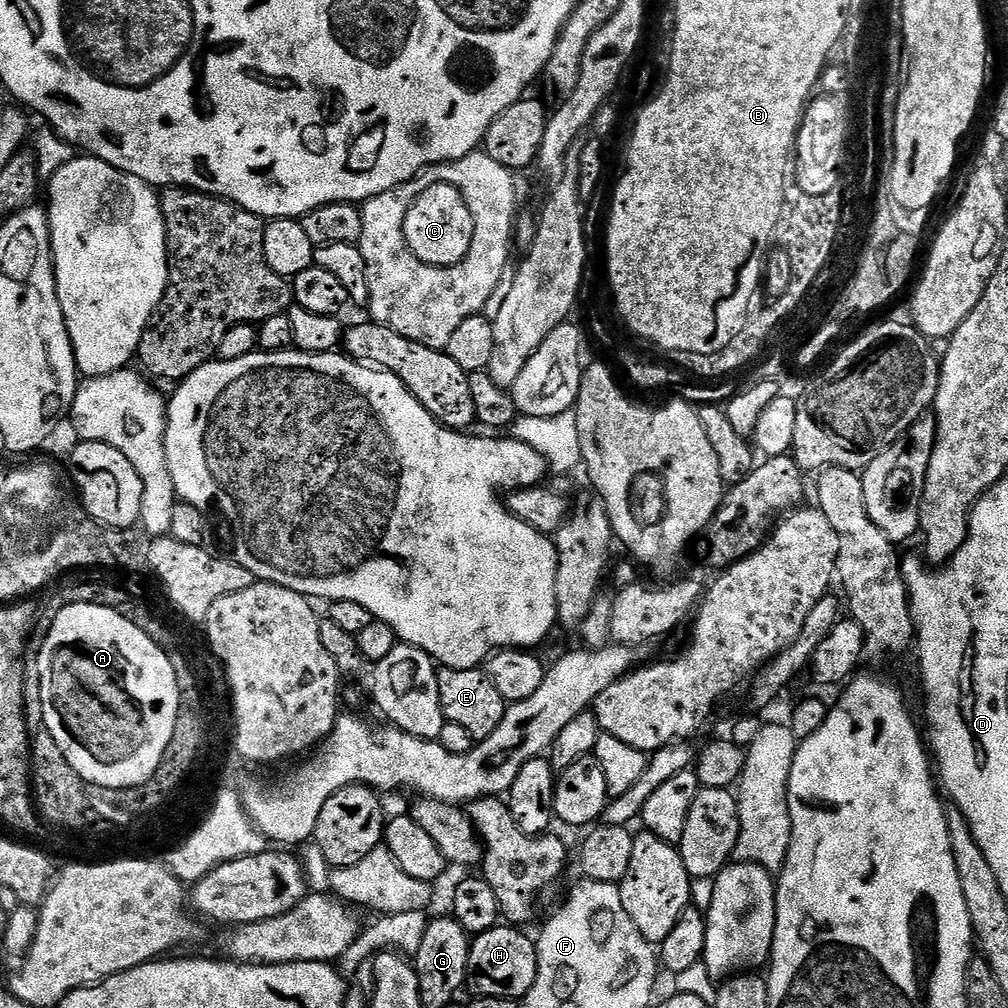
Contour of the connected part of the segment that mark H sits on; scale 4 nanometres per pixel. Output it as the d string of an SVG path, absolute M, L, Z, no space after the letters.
M497 926L475 933L470 943L467 991L472 991L476 996L510 998L515 1001L528 995L538 974L538 954L536 940L524 932L527 931L516 926Z

